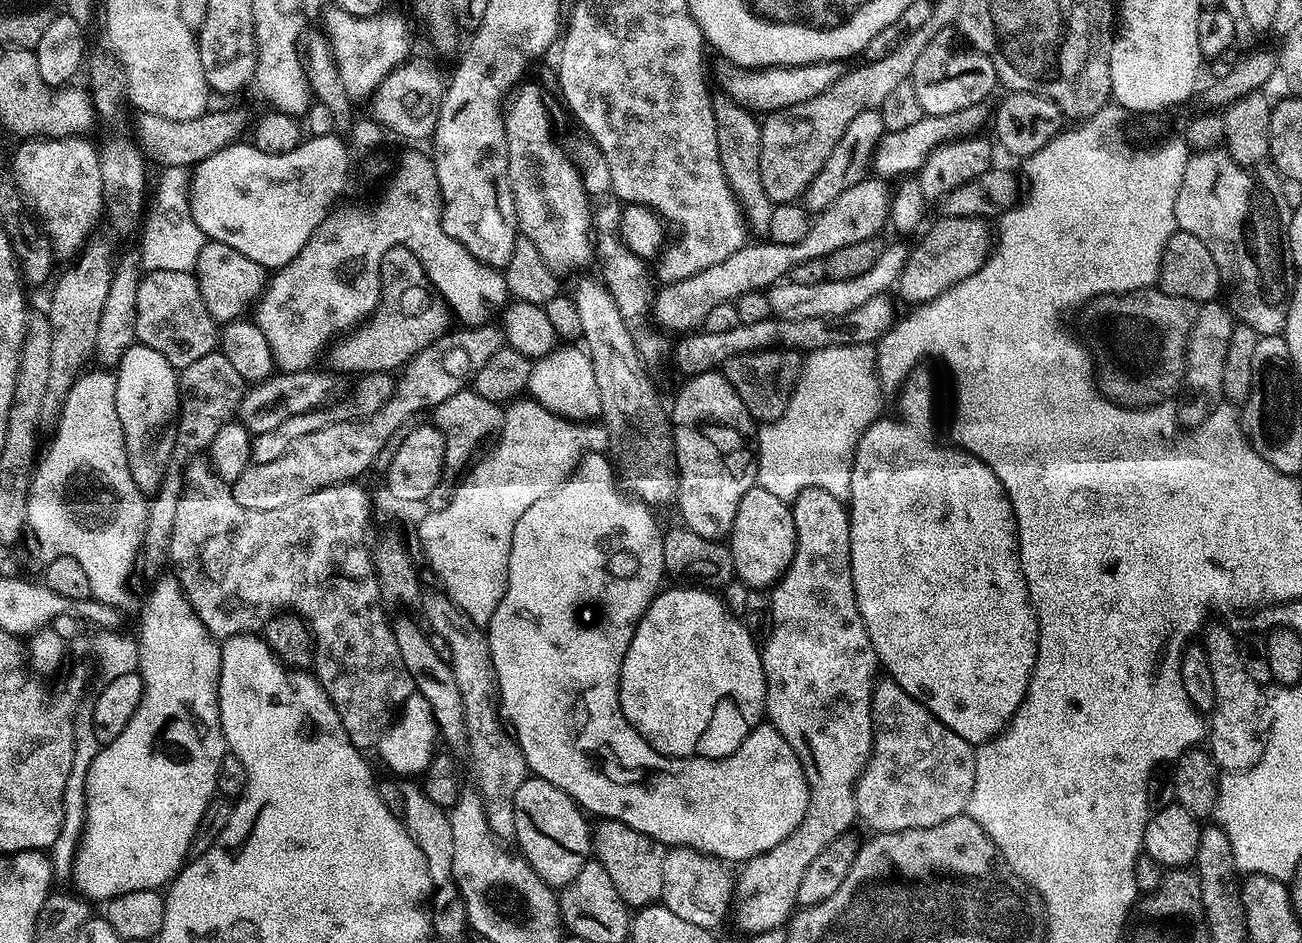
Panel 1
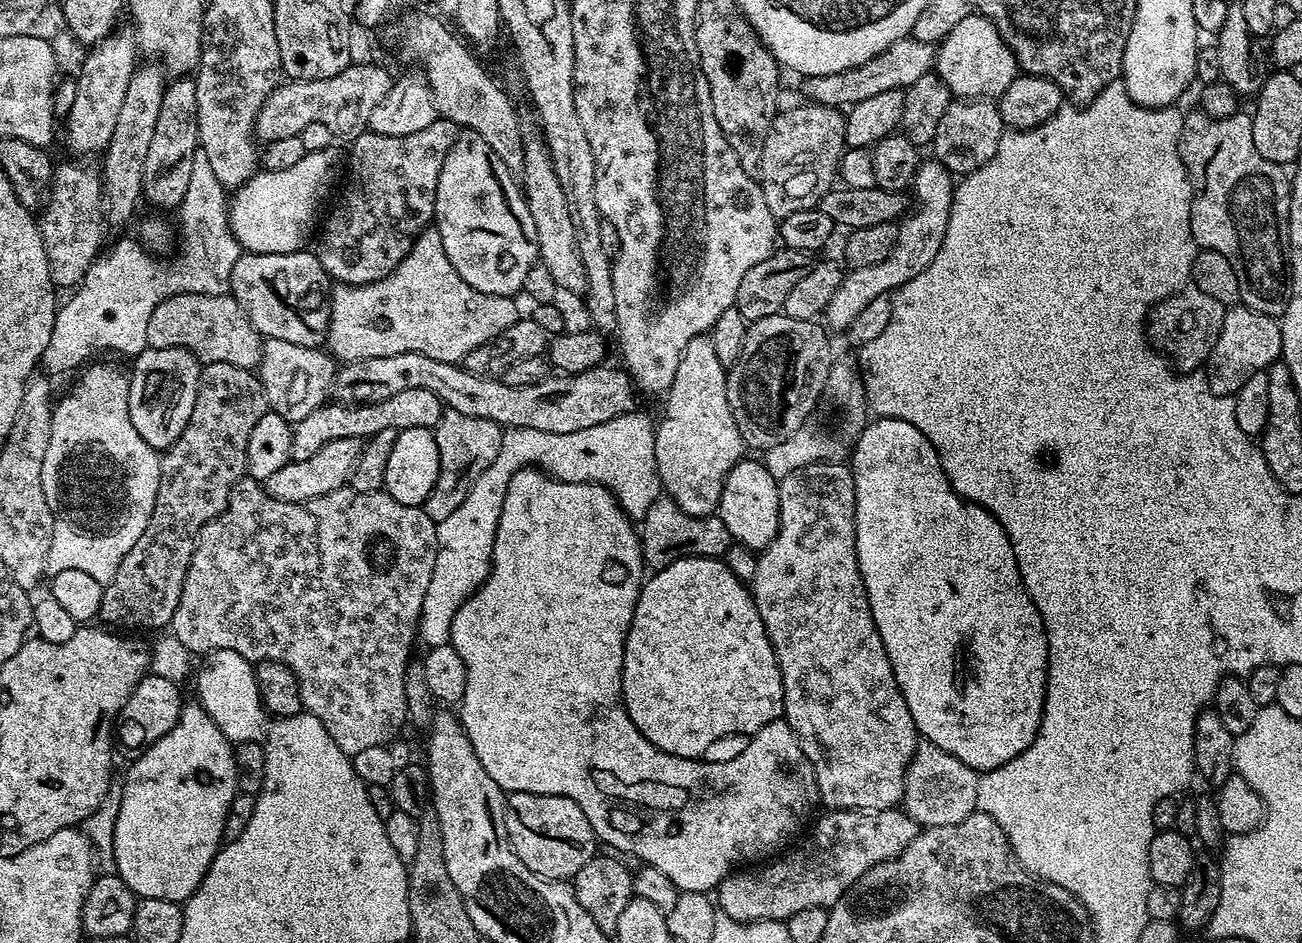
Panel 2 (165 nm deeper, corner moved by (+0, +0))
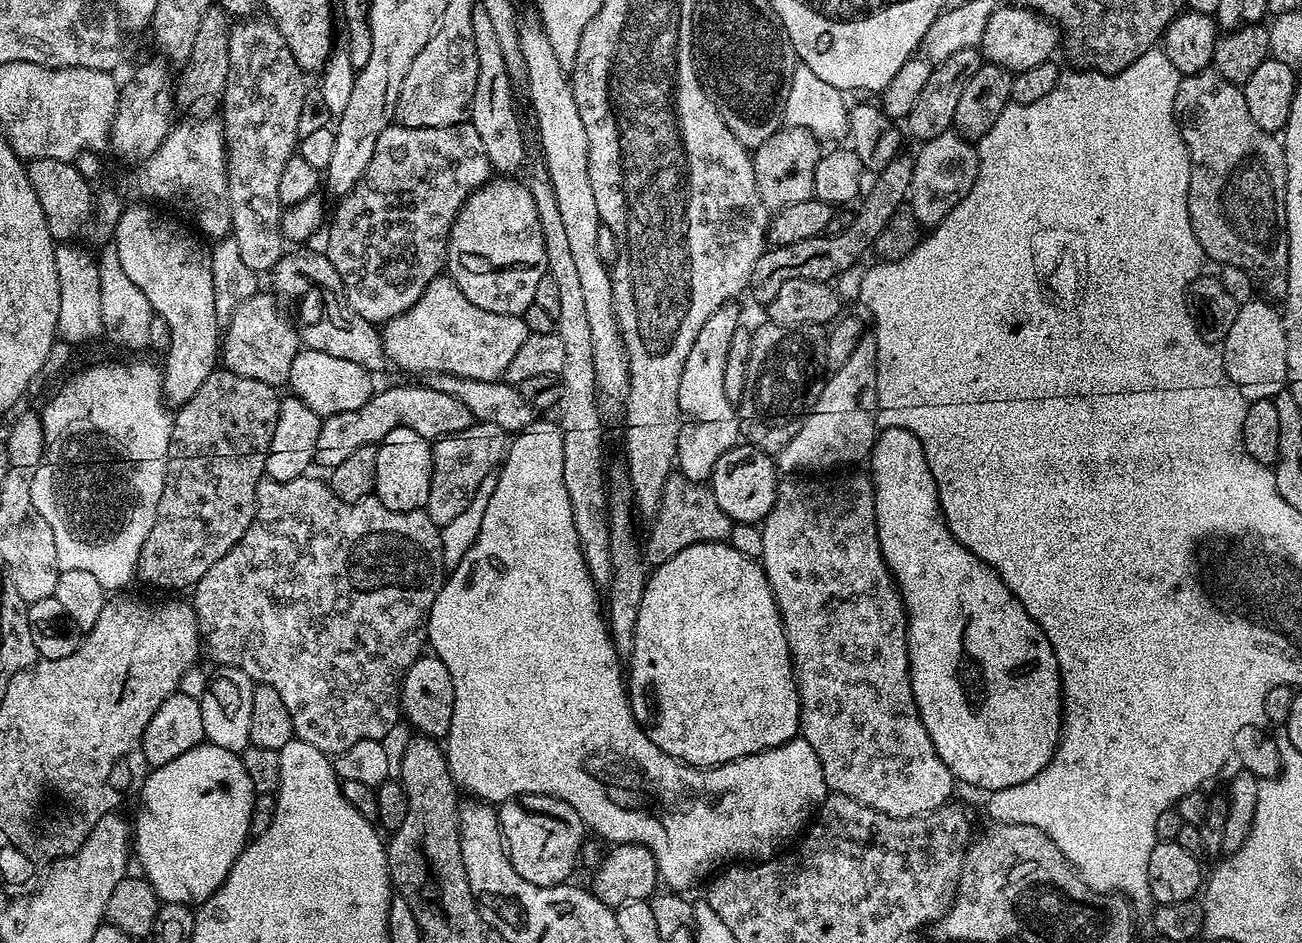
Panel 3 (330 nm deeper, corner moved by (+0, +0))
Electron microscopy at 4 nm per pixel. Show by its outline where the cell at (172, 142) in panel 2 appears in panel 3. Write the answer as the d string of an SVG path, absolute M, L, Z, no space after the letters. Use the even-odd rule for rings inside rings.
M213 4L203 15L190 58L181 67L174 84L174 102L179 109L181 107L184 110L194 110L193 113L202 118L211 117L215 113L215 108L217 111L228 81L229 31L230 20L227 13L219 5Z

